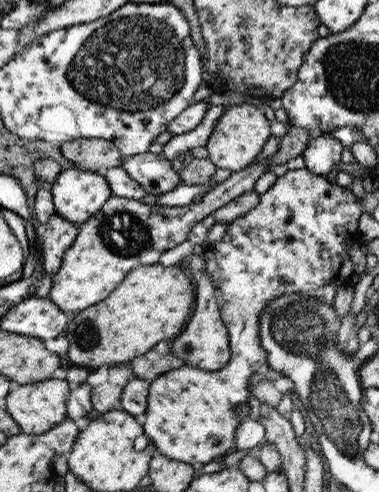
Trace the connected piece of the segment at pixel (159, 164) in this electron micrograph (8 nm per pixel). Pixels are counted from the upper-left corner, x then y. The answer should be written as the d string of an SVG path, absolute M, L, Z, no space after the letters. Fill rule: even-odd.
M150 151L123 157L121 166L148 194L162 194L182 183L181 174L172 168L171 161Z

